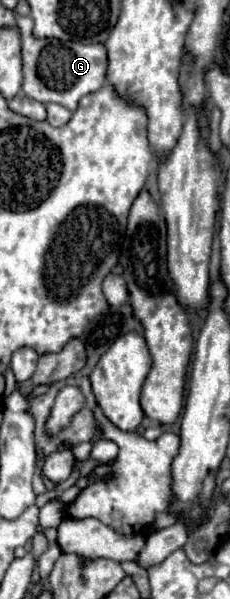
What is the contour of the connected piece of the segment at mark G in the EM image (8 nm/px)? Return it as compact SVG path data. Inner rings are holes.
M17 16L17 26L23 42L23 92L43 104L57 102L75 110L85 94L99 90L107 82L107 48L103 44L61 42L57 38L35 38L33 18Z

